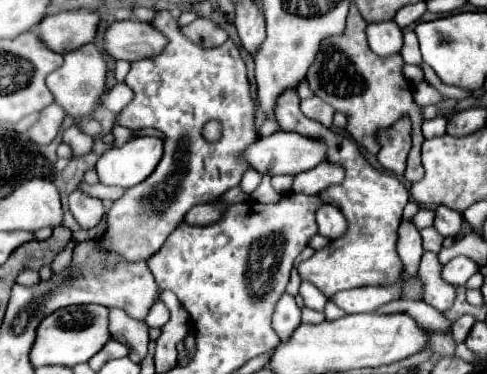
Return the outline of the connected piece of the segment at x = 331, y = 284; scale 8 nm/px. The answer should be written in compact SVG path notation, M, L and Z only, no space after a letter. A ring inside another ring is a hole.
M285 92L279 96L279 104L275 110L275 120L279 122L281 130L297 132L301 136L309 136L313 140L323 140L327 144L325 160L331 164L339 164L345 170L345 178L339 184L319 192L317 196L331 206L337 206L345 220L347 230L337 240L331 240L329 246L317 250L309 260L303 260L297 266L297 272L303 280L313 282L327 298L335 292L361 288L361 286L393 286L395 282L403 282L401 296L405 300L423 300L423 284L419 276L403 278L403 262L397 254L397 228L403 216L403 208L409 202L409 192L393 174L385 174L375 170L367 158L361 154L359 144L353 138L333 132L331 128L323 126L321 122L309 120L299 110L299 96L297 92Z

